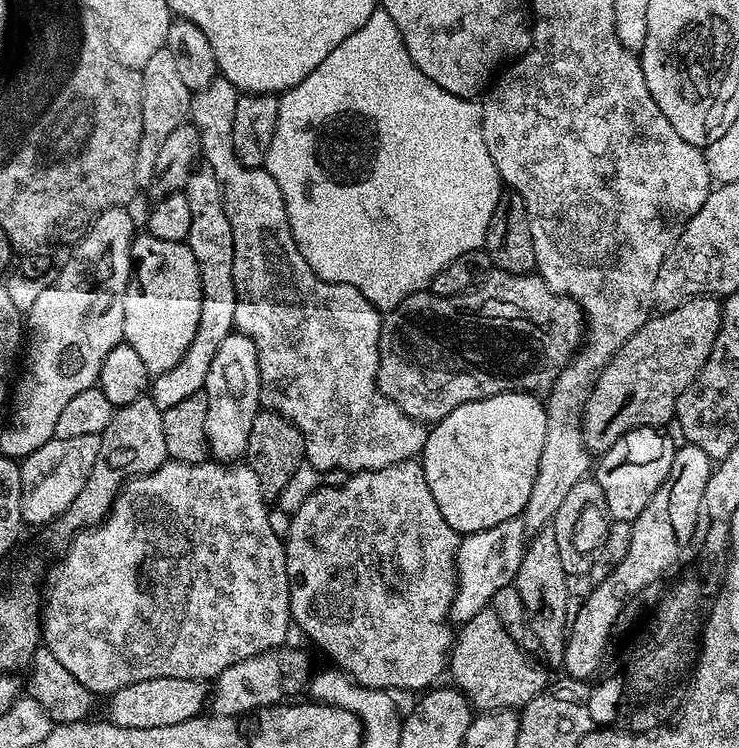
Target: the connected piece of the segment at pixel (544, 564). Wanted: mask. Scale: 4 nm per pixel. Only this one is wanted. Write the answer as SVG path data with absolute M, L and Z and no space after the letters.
M551 526L538 530L527 541L524 557L518 566L514 581L518 594L522 594L522 606L526 606L528 627L531 635L540 643L540 652L549 665L563 665L564 641L570 627L570 608L568 612L568 584L570 578L562 570L562 557L558 554L558 538Z

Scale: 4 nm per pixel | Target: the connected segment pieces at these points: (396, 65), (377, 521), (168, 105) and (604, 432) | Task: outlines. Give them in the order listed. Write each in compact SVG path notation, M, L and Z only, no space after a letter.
M377 7L370 18L366 18L366 26L354 30L354 34L346 38L346 42L338 42L338 46L334 46L334 50L330 50L330 54L322 58L314 74L306 74L306 78L302 78L298 86L280 96L274 138L270 138L270 150L266 154L263 167L270 178L278 182L278 190L282 190L294 242L302 258L306 258L310 270L314 270L318 278L335 284L354 286L375 308L387 314L398 307L407 296L425 291L431 285L434 274L454 262L454 258L462 258L462 254L483 249L494 206L498 206L502 181L494 166L494 158L490 158L490 150L486 150L482 108L476 103L475 99L455 96L442 90L442 86L430 82L430 78L426 78L426 74L422 74L422 70L414 66L406 50L406 42L402 42L402 34L398 26L394 26L394 18L390 18L390 14L386 14L386 10L381 7Z
M415 459L403 460L401 464L394 466L386 466L382 470L374 470L373 472L357 472L349 475L345 484L340 484L337 488L327 488L321 486L316 491L311 492L306 498L306 502L302 502L302 506L298 506L296 512L291 513L291 520L289 522L289 532L283 538L284 542L284 557L286 558L286 574L288 575L288 601L290 602L290 610L292 611L292 624L295 627L300 627L330 659L333 660L335 667L343 672L348 679L355 684L360 684L363 688L377 688L383 692L416 692L415 694L423 693L425 690L431 689L437 683L436 680L440 675L445 675L448 668L448 657L452 651L454 643L454 628L450 623L450 613L452 610L452 598L456 593L456 551L462 539L461 533L453 530L447 522L442 518L442 510L438 510L438 502L434 502L434 494L430 494L430 486L426 482L426 474L424 473L423 463L417 462Z
M165 47L160 48L158 54L153 54L150 62L144 64L140 77L142 78L142 138L138 142L134 178L137 185L146 190L154 178L154 162L158 159L158 149L172 131L178 130L178 126L182 126L189 119L194 93L182 82L174 57Z
M711 294L685 299L680 307L653 315L612 355L584 407L584 444L589 452L603 454L618 442L618 438L622 438L622 434L635 428L664 426L667 420L675 417L678 398L696 381L702 366L706 366L706 358L710 358L710 350L714 350L714 338L718 338L720 329L721 307L721 301Z

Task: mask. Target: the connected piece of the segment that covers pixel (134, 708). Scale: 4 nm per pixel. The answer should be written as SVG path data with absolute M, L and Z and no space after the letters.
M152 678L111 693L109 700L106 716L109 723L126 729L154 729L174 726L201 715L208 702L208 688L203 681L194 679Z

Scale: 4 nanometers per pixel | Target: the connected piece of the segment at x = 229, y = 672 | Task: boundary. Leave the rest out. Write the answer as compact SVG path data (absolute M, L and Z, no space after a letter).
M281 646L270 652L259 652L256 656L234 666L226 666L218 674L210 688L210 712L213 716L240 718L243 712L255 713L261 708L270 708L274 704L285 703L289 698L296 698L300 691L305 691L310 680L308 660L296 648Z

